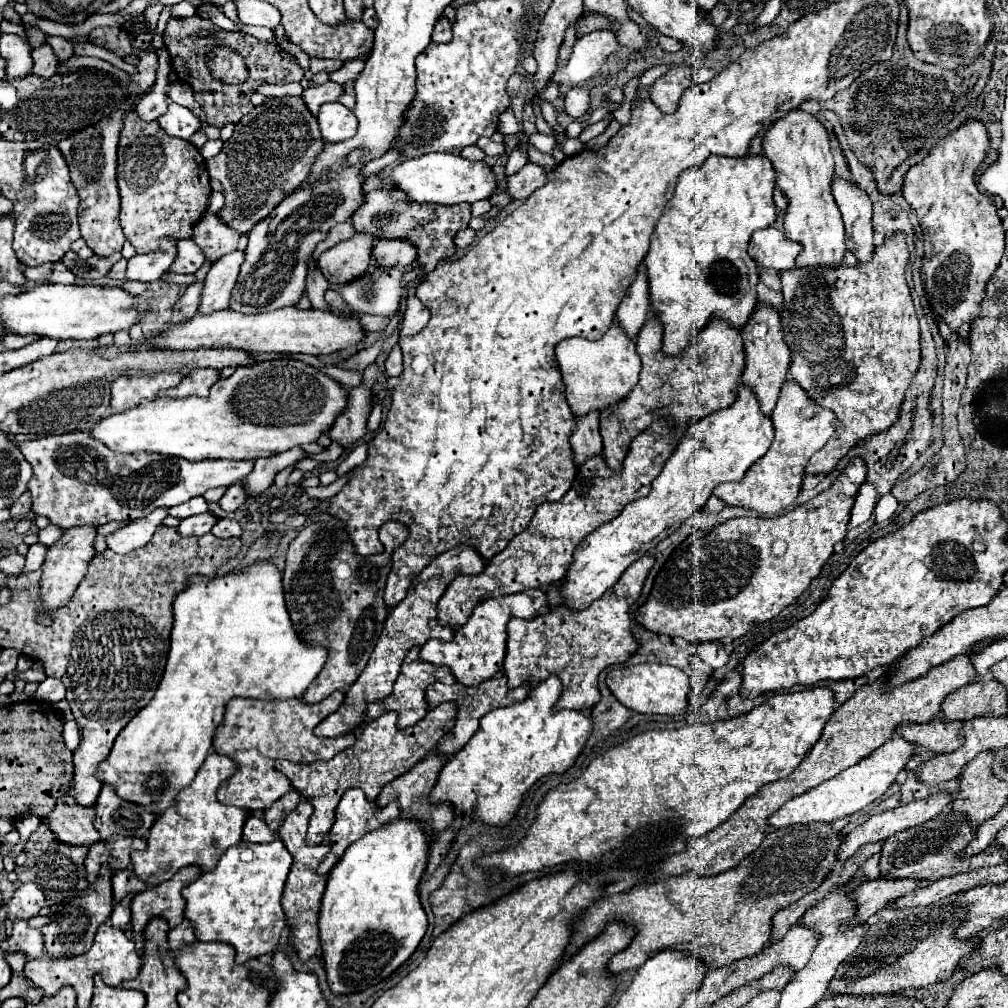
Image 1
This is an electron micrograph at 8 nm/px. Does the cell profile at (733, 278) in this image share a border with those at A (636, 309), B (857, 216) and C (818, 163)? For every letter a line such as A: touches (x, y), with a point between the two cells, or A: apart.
A: touches (648, 286)
B: apart
C: touches (773, 167)

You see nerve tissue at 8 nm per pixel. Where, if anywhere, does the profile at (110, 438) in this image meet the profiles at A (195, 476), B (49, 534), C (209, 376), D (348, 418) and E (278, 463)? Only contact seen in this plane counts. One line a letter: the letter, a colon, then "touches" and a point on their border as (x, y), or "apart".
A: touches (164, 454)
B: apart
C: touches (191, 395)
D: touches (341, 412)
E: touches (276, 453)

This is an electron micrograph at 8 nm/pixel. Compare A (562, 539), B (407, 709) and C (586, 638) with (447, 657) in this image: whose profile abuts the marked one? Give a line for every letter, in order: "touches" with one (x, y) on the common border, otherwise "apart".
A: touches (494, 597)
B: touches (437, 665)
C: touches (506, 634)

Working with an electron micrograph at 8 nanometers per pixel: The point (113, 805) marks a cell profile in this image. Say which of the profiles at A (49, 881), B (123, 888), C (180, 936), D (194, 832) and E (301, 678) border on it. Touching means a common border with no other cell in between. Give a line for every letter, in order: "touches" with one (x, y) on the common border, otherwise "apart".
A: apart
B: apart
C: apart
D: touches (150, 827)
E: touches (129, 801)

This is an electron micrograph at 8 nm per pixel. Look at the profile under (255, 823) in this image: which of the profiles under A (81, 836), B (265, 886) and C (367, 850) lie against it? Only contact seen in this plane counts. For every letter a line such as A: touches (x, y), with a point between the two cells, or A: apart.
A: apart
B: touches (259, 842)
C: apart

